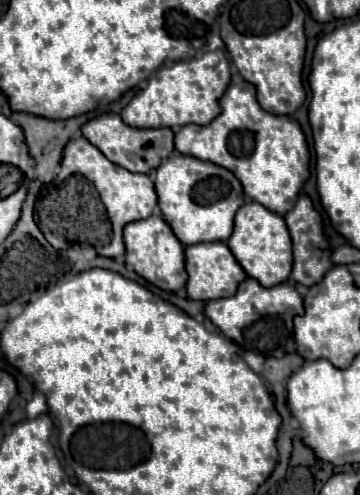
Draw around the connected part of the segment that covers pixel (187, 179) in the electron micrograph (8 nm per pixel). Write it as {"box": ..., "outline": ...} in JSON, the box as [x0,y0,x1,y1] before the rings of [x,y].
{"box":[154,152,244,244],"outline":[[[174,152],[154,174],[154,186],[164,220],[182,244],[226,242],[234,228],[234,214],[244,204],[240,180],[226,168]]]}

